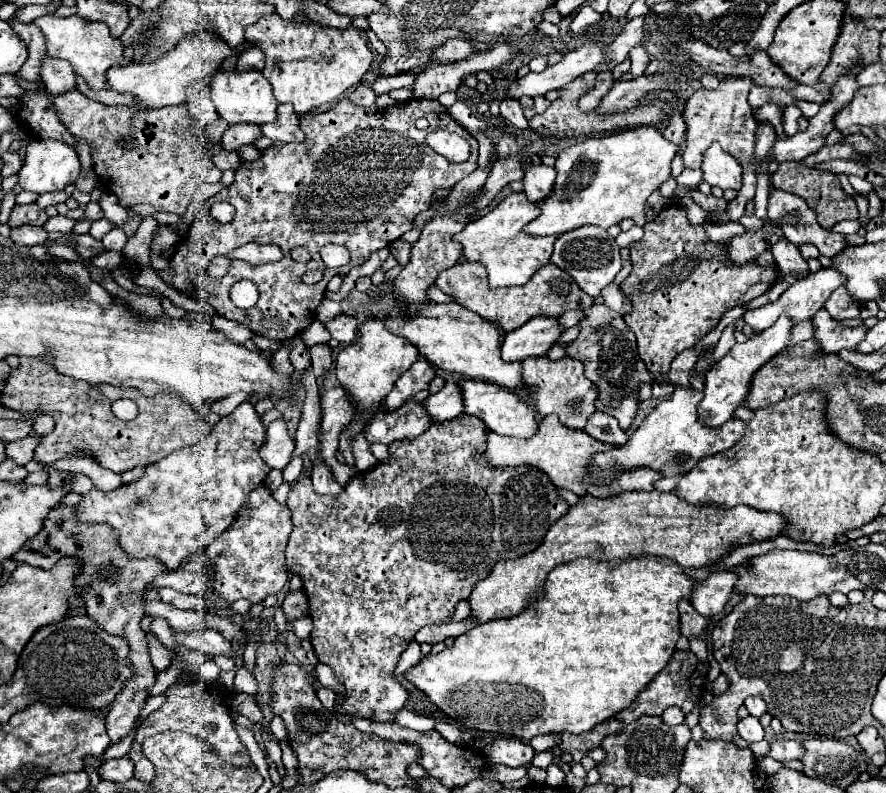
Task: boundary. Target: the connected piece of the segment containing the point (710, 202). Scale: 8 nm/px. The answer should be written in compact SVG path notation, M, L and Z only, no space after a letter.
M690 190L690 194L692 194L692 198L694 198L694 202L696 204L700 204L706 212L726 212L726 206L728 206L728 202L724 200L724 198L716 198L716 196L704 196L702 192L698 192L698 190Z

